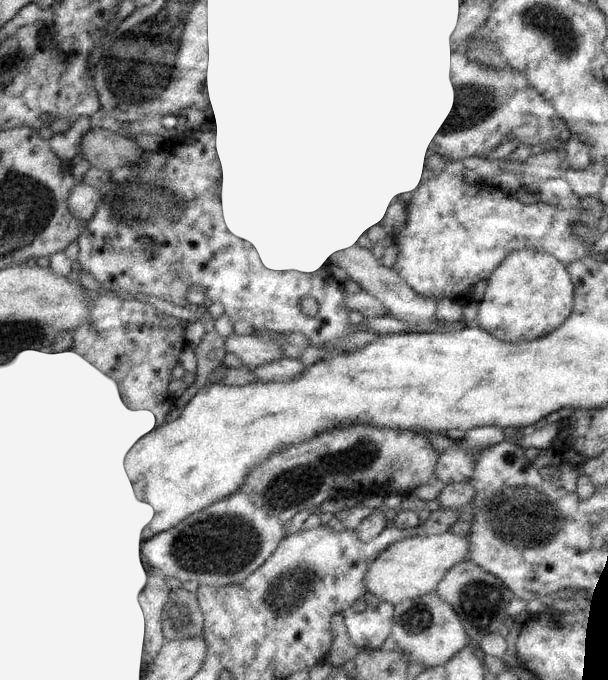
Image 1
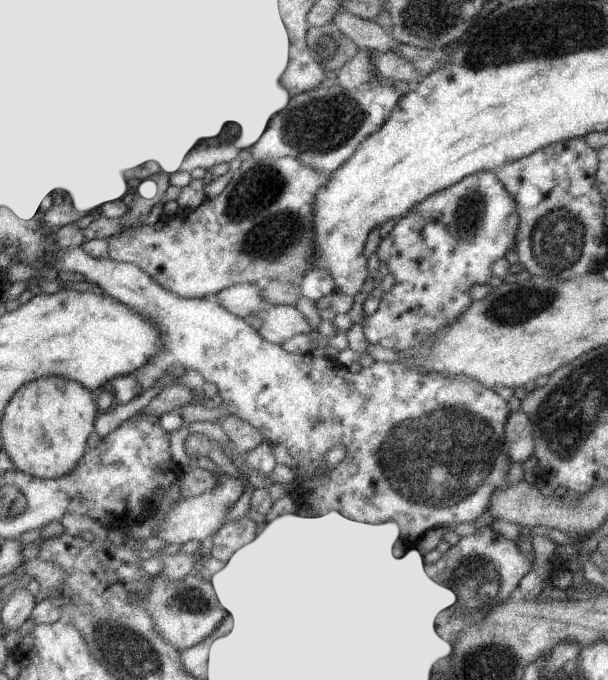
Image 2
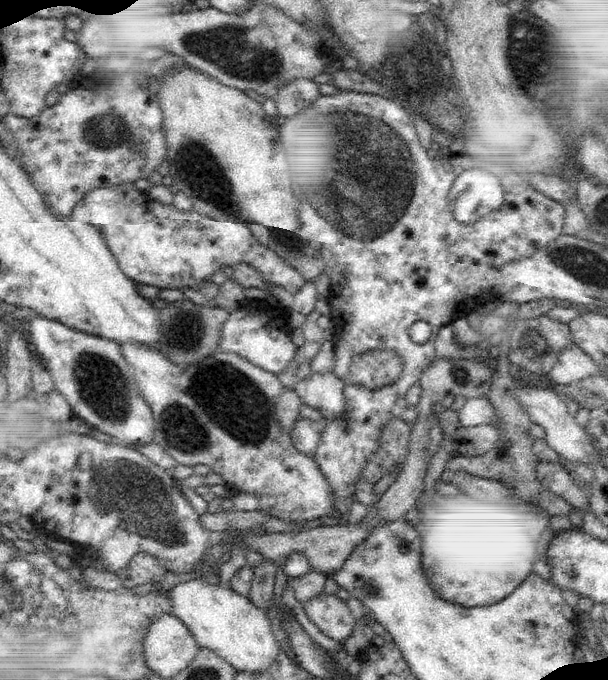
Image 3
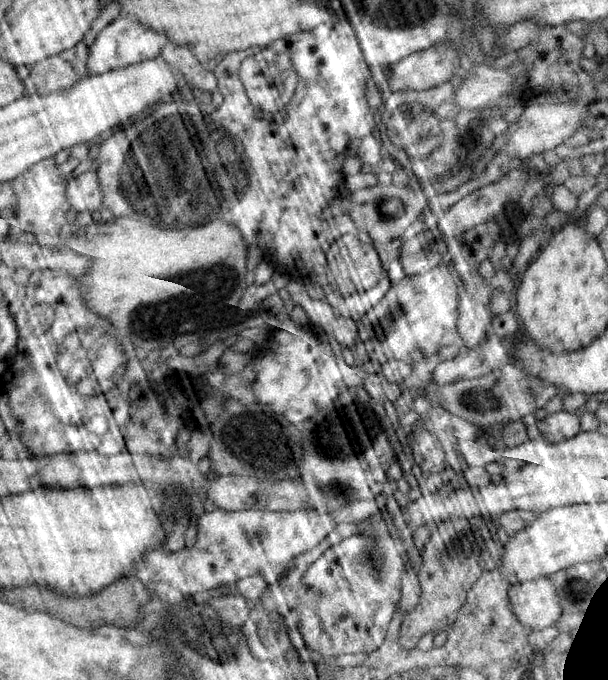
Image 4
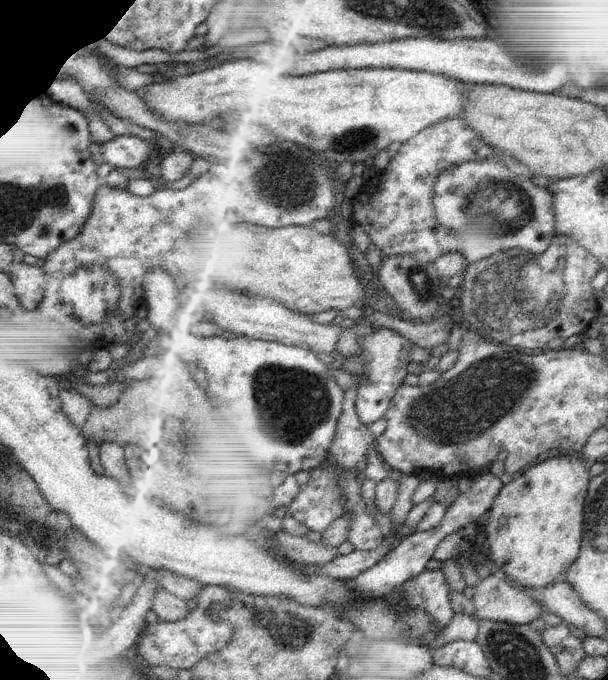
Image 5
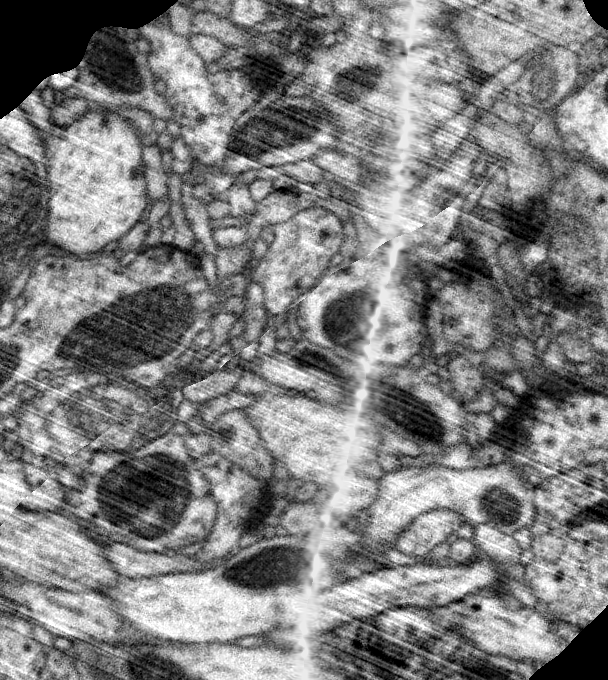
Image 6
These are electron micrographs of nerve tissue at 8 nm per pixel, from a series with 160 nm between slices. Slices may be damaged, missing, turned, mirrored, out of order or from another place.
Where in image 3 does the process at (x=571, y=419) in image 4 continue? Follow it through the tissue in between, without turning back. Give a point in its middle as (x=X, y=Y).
(x=333, y=616)

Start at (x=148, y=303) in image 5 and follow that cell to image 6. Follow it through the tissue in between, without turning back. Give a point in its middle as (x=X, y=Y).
(x=466, y=381)

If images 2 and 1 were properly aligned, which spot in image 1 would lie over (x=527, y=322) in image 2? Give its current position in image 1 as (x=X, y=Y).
(x=38, y=317)

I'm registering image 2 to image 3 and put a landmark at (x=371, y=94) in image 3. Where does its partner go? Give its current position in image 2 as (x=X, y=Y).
(x=508, y=498)

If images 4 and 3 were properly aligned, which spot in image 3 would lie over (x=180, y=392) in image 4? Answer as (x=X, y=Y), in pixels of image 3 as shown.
(x=184, y=241)

